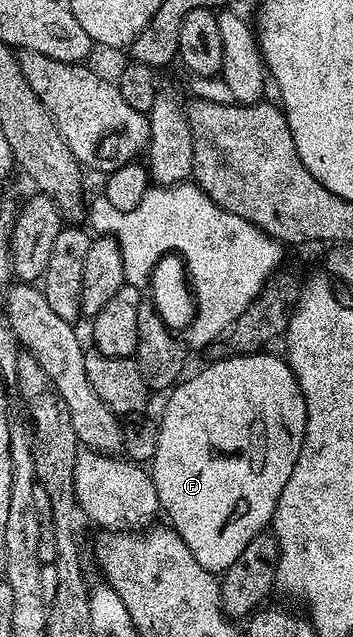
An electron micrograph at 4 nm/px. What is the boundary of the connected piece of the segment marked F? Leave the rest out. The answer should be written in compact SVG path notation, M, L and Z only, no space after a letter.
M269 353L210 361L198 374L190 373L168 391L165 411L159 417L159 444L151 462L157 501L160 509L169 513L172 529L206 564L221 562L226 567L239 560L254 533L272 523L279 496L283 496L295 460L299 460L305 439L305 397L288 361Z

